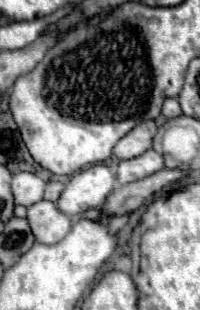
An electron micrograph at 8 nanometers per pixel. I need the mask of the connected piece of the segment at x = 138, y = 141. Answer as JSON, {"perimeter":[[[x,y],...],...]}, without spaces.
{"perimeter":[[[142,121],[132,131],[128,131],[114,147],[118,159],[134,159],[152,147],[152,135],[156,133],[154,121]]]}

